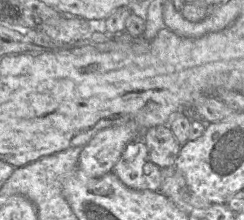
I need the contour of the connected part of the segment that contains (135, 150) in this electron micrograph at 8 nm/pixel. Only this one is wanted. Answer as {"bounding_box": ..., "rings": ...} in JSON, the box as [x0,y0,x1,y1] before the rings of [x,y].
{"bounding_box":[112,139,161,190],"rings":[[[142,139],[126,146],[112,172],[131,189],[160,190],[161,169],[149,160],[148,148]]]}

